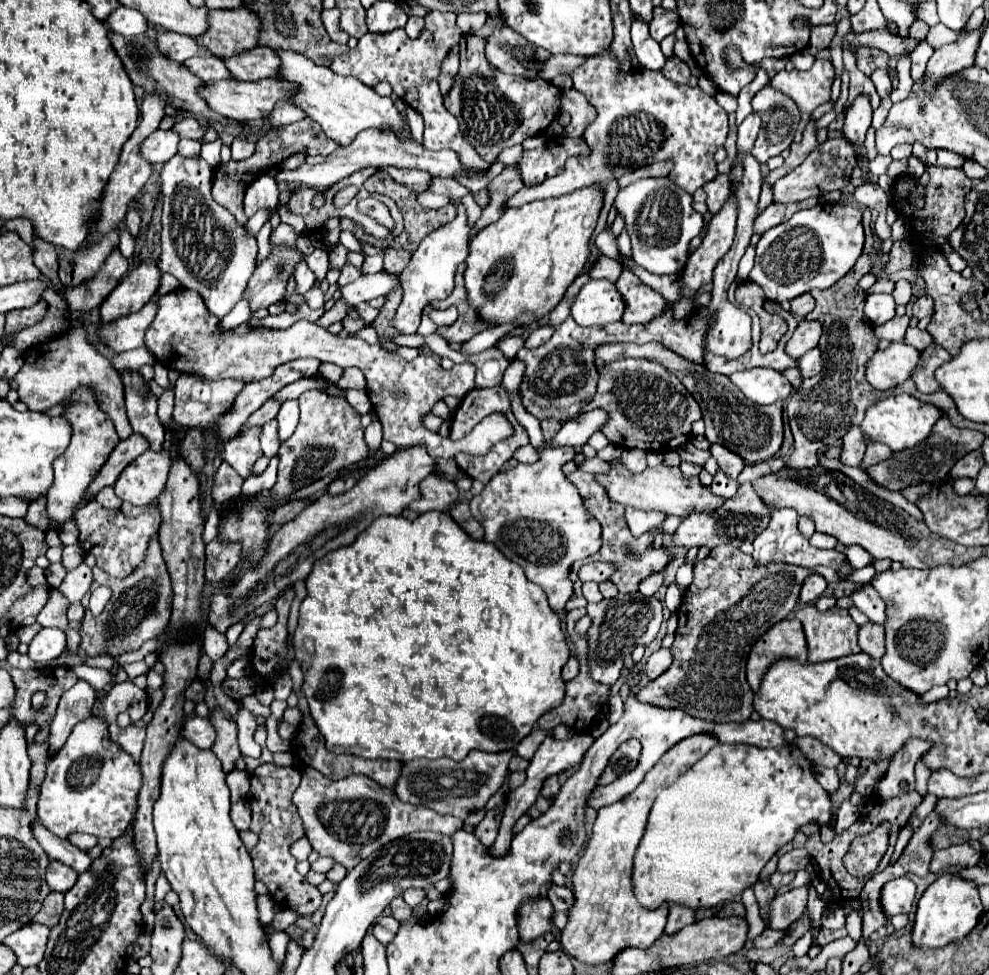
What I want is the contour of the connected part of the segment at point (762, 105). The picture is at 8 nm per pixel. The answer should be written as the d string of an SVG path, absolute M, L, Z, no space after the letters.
M766 85L752 101L754 111L762 113L762 127L758 139L754 141L752 155L758 163L766 163L770 157L780 155L790 147L794 139L796 125L800 121L800 111L792 99L774 91Z

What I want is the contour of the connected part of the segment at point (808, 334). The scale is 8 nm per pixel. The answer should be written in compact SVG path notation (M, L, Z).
M802 321L794 335L790 337L790 341L786 343L786 353L792 357L792 359L800 359L806 351L814 349L818 345L818 339L822 335L822 325L818 321Z

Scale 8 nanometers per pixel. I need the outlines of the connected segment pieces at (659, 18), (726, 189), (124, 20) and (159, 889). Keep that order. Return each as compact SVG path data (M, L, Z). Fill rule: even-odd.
M654 7L654 19L650 23L650 35L660 43L666 35L674 33L674 29L680 25L680 17L676 11Z
M718 175L714 181L704 185L704 191L708 193L708 199L706 199L708 211L712 215L716 215L724 207L726 199L730 197L730 177L728 175Z
M118 7L114 15L106 17L106 23L112 33L118 33L124 37L140 35L140 33L146 33L148 29L148 21L142 17L142 13L138 15L138 11L132 11L126 7Z
M161 875L155 883L154 899L158 903L163 903L166 894L171 890L171 886L164 875Z

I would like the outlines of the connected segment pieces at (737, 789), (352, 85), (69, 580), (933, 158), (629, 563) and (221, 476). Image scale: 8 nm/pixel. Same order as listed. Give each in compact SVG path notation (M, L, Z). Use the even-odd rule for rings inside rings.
M736 743L736 745L716 745L712 747L700 761L696 761L676 783L672 783L658 799L654 801L654 807L650 811L650 817L648 817L648 825L646 825L646 833L636 849L636 855L634 855L634 869L632 869L632 889L634 889L634 895L636 899L646 907L646 909L658 909L662 903L678 903L678 905L684 905L688 909L716 909L716 907L722 907L724 903L732 903L736 897L742 895L744 889L748 889L750 885L756 883L758 875L762 873L764 865L770 861L770 857L788 841L794 839L796 831L814 821L818 825L824 825L828 823L832 817L832 811L830 811L830 797L826 793L826 789L814 779L814 773L812 773L812 765L810 761L800 753L798 747L794 747L794 743L790 743L790 749L788 749L788 743L778 747L778 749L758 749L758 747L752 747L752 745L744 745L744 743Z
M276 49L276 55L280 57L278 79L294 83L298 87L290 103L298 105L310 119L320 123L322 131L338 145L350 145L354 141L354 135L358 135L366 127L390 125L394 133L404 133L406 123L402 121L402 115L398 113L390 97L380 97L372 87L366 87L358 79L336 75L328 67L320 67L312 63L302 53Z
M82 563L80 567L72 569L66 577L64 583L58 587L62 595L66 595L66 599L70 603L76 603L84 597L84 593L90 589L92 583L92 569L86 567L86 563Z
M926 149L928 163L938 165L938 167L960 167L964 159L960 155L954 155L952 151L942 151L942 149Z
M576 469L568 477L570 477L570 483L574 483L578 493L582 495L582 501L584 501L586 509L590 511L590 515L594 515L594 519L602 525L602 547L600 547L600 551L590 555L584 561L576 561L572 565L572 571L578 571L588 561L606 561L606 563L612 563L616 567L616 573L610 577L614 583L630 581L630 591L638 591L638 583L644 581L646 577L654 575L654 573L660 573L670 563L670 555L662 547L654 549L654 537L650 533L640 535L640 537L634 537L630 533L628 525L626 525L626 519L624 519L624 507L616 505L616 503L610 503L604 487L594 481L592 473L584 473L584 471Z
M224 463L214 475L214 481L210 485L210 495L214 501L228 501L238 497L242 491L242 479L234 469L224 469Z

